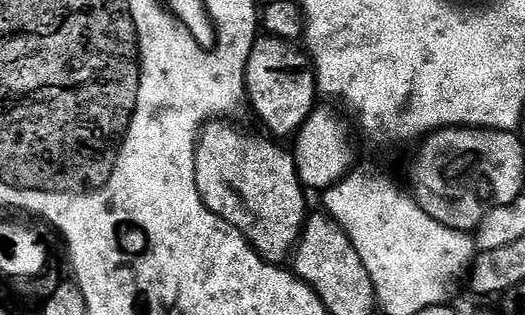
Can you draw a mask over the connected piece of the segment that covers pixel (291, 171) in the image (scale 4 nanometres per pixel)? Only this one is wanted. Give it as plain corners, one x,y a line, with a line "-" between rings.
211,121
199,132
199,138
195,145
195,172
200,188
224,187
232,191
241,202
247,206
247,211
259,222
263,232
259,239
267,246
266,254
272,260
283,261
292,254
293,248
303,230
303,224
307,222
309,208
303,182
299,179
299,170
295,167
295,156
290,150
282,151
270,138
262,139
259,135
250,135
239,127
227,123
231,121

